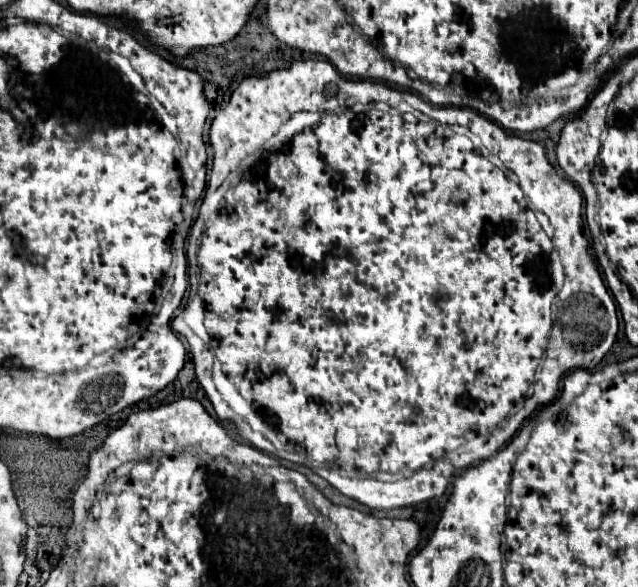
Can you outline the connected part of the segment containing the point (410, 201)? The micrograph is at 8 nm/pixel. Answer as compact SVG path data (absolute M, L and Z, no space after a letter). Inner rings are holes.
M302 59L302 61L292 63L290 69L278 69L278 71L270 71L270 73L264 75L264 77L248 77L248 79L244 79L244 81L238 85L238 89L232 93L228 105L216 115L216 119L214 119L214 123L212 123L212 129L210 129L210 145L212 145L212 149L214 149L214 163L212 163L210 179L208 179L208 184L206 185L205 195L199 209L198 217L189 232L190 247L194 247L195 245L197 249L197 256L195 256L196 263L194 264L197 264L200 268L200 298L196 295L190 300L182 309L183 312L172 320L171 327L174 331L178 331L180 335L184 335L184 337L188 339L190 351L192 351L192 355L194 355L196 377L198 377L200 385L204 387L208 399L212 401L214 411L216 411L216 415L218 415L220 421L232 423L232 425L236 427L236 431L238 431L238 437L242 437L244 441L252 443L256 449L262 449L262 451L270 455L310 467L314 473L318 474L320 477L324 477L324 479L326 479L332 487L336 487L340 493L344 493L346 497L352 497L352 499L360 501L360 503L366 505L366 507L372 507L372 509L396 509L396 507L408 507L408 505L416 505L416 503L428 501L428 499L440 497L440 495L446 491L446 487L448 487L448 483L450 483L450 479L452 479L452 475L454 475L456 471L460 471L460 469L464 469L464 467L468 467L468 465L472 465L472 463L478 463L478 461L484 461L484 459L494 456L504 446L504 443L508 443L508 441L512 439L512 435L522 427L524 419L526 419L528 415L532 415L534 409L538 409L538 407L548 405L550 401L554 401L554 397L558 395L558 381L562 379L562 375L566 375L568 371L578 369L578 367L582 367L582 369L594 369L594 367L600 363L600 359L610 351L610 347L612 347L612 343L614 343L614 339L616 339L616 333L618 333L616 305L614 305L614 299L610 297L608 289L604 287L604 281L602 281L602 277L600 277L598 263L596 263L596 259L594 259L594 255L592 255L592 249L590 249L590 241L588 241L588 239L584 237L584 233L582 233L584 221L582 221L582 195L580 195L580 191L576 189L576 185L566 185L568 179L566 179L564 175L560 175L560 173L550 165L550 161L546 159L546 153L544 153L542 145L538 145L536 141L528 141L527 138L523 138L521 135L506 133L502 127L494 125L494 123L488 121L486 117L482 117L482 115L478 115L478 113L474 113L474 111L470 111L470 109L434 107L434 105L430 105L430 103L418 99L418 95L414 95L414 93L392 89L392 87L382 82L375 83L371 80L352 81L352 79L344 79L328 61L320 61L320 59ZM294 113L324 113L324 115L318 119L318 123L314 123L314 125L310 125L310 127L304 127L304 129L300 129L300 131L296 131L296 133L290 133L290 135L280 133L282 127L288 123L288 119L290 119ZM466 129L472 131L474 135L478 135L486 147L484 147L484 145L478 147L476 139L472 141L470 135L466 135ZM246 157L250 159L250 163L248 163L242 171L238 171L238 177L234 177L234 179L230 181L230 185L224 185L224 179L228 177L228 173L236 171L238 165L242 165L242 159L246 159ZM524 194L530 197L531 209L534 210L535 215L526 207ZM252 257L256 257L254 263L250 263ZM556 287L562 288L558 297L562 299L562 307L564 307L564 309L560 311L560 325L554 325L554 329L552 329L552 301L554 301L554 297L556 297L556 293L558 293ZM582 301L590 301L590 305L592 305L590 315L586 315L586 313L584 313L584 315L570 315L566 307L570 307L570 303L584 305ZM207 331L208 335L210 335L210 339L212 339L214 345L216 345L216 347L214 347L214 355L216 355L218 361L222 363L222 368L220 363L214 361L214 355L210 353L210 349L206 347L206 343L195 334L195 332L204 333Z

